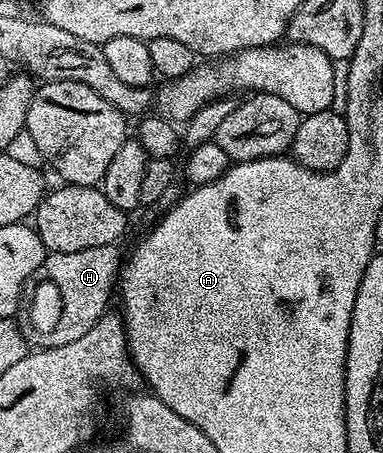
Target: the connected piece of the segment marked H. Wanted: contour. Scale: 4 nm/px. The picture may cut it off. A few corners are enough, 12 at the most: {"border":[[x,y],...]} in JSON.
{"border":[[117,244],[49,252],[35,293],[39,346],[76,341],[107,314]]}

